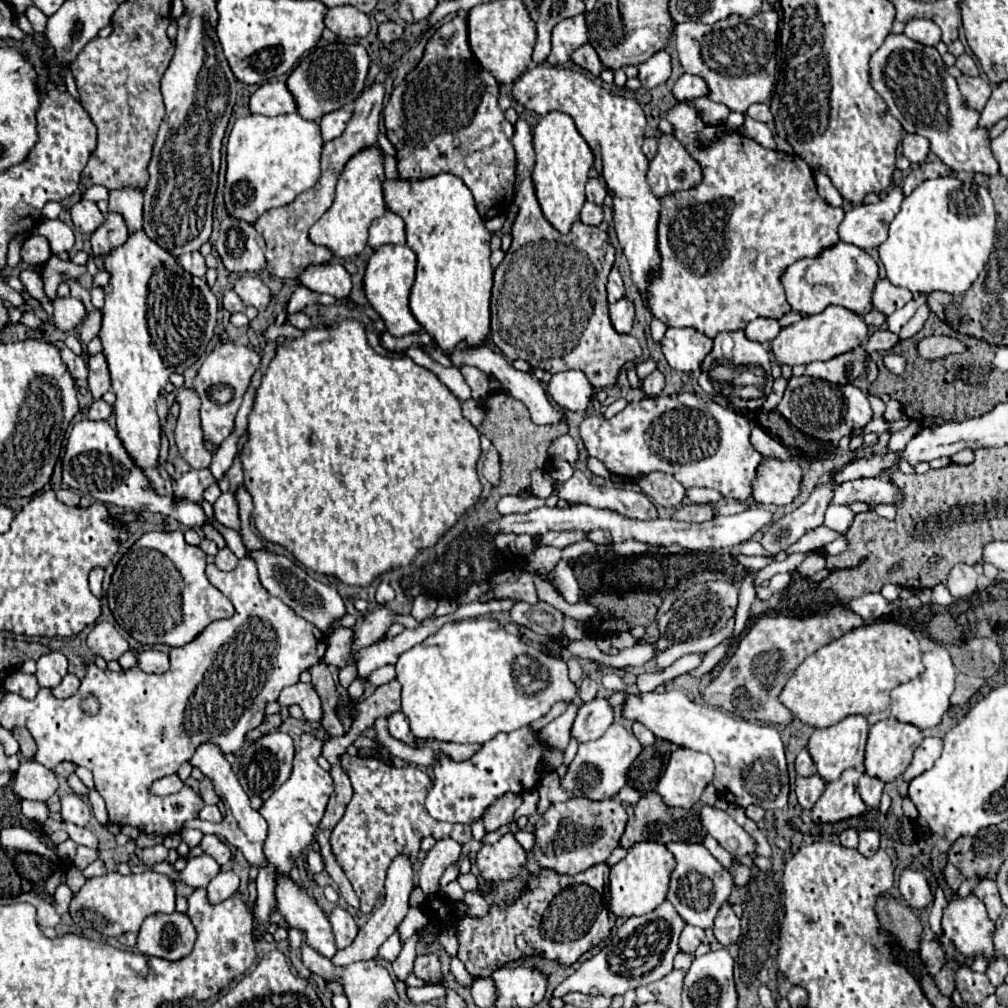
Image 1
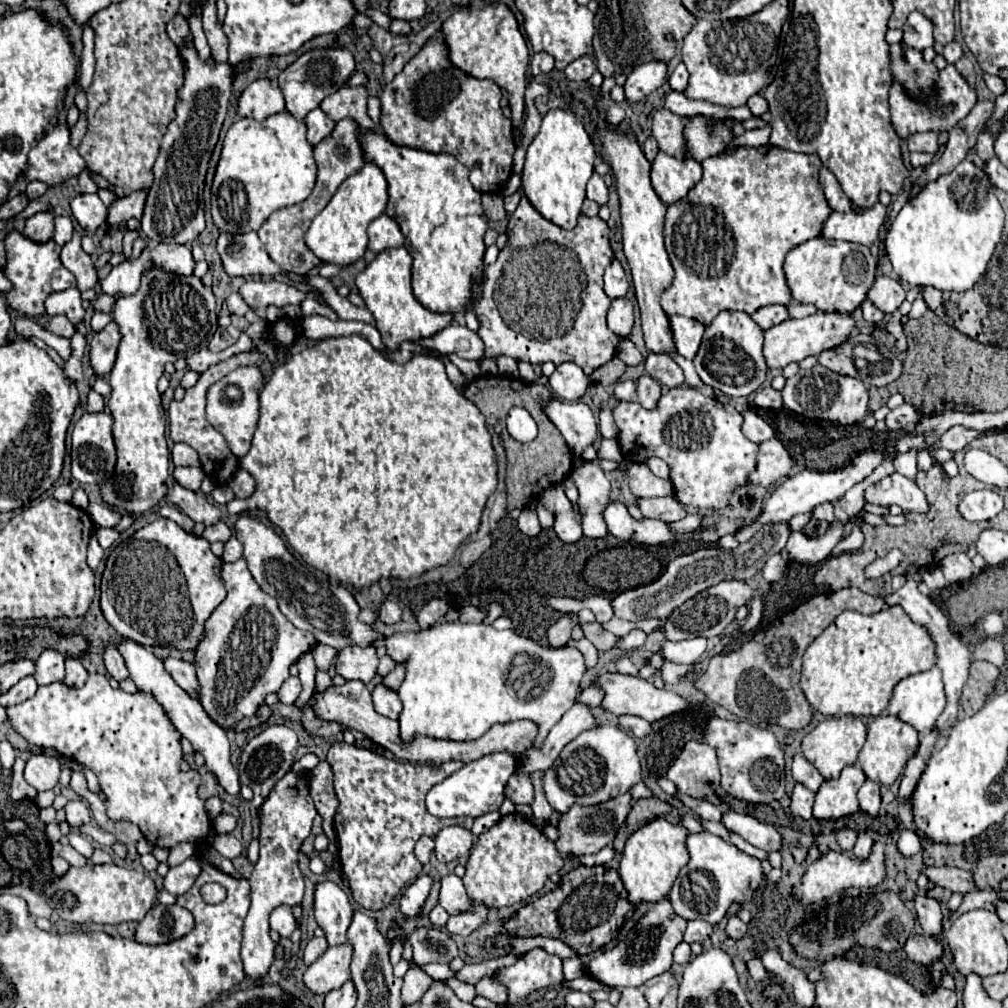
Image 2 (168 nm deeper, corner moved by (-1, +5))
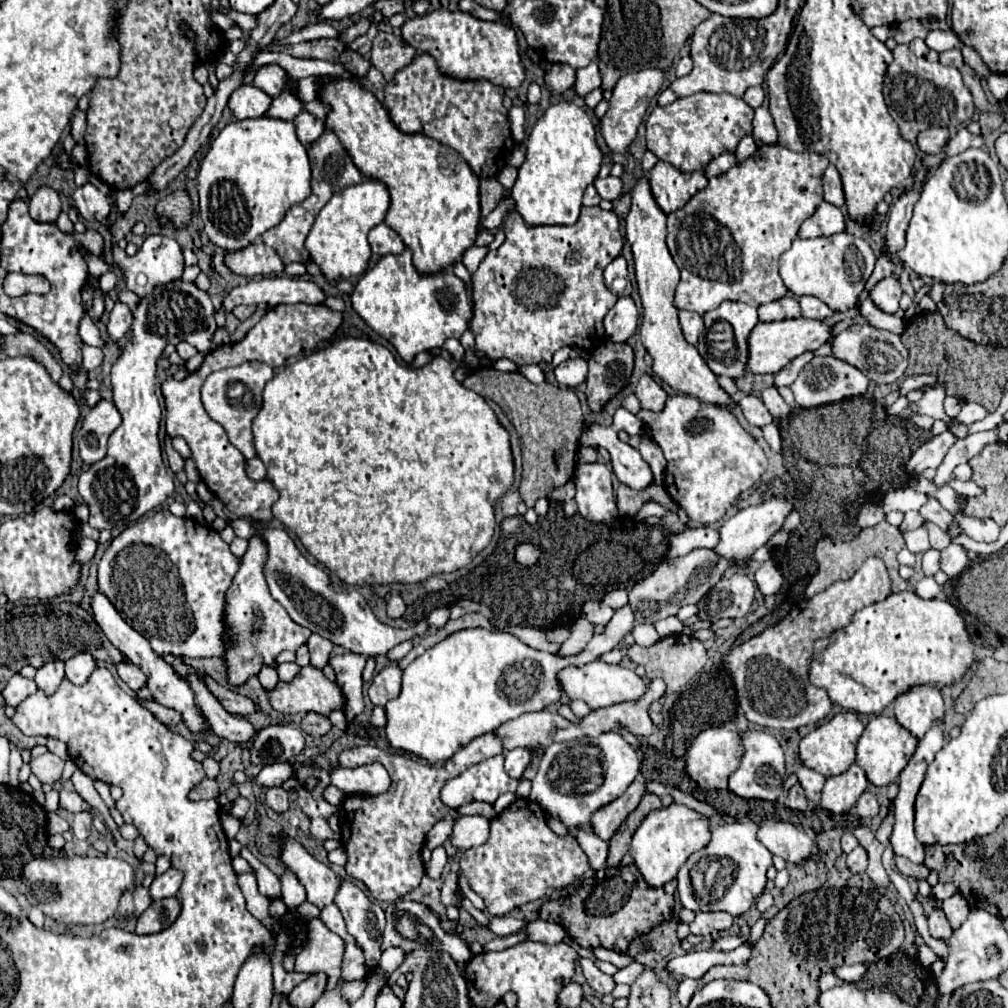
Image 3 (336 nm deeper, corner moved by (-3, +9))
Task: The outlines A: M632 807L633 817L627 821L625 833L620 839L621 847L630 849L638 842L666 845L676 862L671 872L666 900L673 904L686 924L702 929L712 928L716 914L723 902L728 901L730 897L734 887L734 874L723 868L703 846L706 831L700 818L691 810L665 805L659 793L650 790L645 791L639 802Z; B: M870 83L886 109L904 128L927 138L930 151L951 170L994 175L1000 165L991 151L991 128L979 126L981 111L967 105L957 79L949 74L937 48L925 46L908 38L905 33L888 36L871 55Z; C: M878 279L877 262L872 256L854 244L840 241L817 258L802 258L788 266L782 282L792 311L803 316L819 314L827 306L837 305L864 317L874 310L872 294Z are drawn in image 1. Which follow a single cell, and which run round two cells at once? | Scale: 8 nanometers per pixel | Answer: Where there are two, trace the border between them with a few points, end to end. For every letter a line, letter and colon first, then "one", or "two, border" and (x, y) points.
A: two, border (701, 843), (671, 841), (665, 844)
B: one
C: one

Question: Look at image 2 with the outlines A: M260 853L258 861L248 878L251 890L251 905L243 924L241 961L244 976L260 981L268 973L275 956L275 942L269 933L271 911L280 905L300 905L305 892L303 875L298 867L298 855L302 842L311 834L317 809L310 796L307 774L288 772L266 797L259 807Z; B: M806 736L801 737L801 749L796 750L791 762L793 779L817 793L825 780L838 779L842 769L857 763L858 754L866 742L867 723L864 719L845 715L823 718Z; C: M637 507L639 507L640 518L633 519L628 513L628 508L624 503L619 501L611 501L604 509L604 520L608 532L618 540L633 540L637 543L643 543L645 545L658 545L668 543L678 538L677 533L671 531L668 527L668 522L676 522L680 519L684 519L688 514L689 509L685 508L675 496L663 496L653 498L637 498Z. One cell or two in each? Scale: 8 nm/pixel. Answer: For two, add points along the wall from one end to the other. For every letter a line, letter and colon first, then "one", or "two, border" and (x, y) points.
A: one
B: two, border (799, 750), (812, 765), (824, 780)
C: two, border (640, 517), (658, 518), (667, 523)

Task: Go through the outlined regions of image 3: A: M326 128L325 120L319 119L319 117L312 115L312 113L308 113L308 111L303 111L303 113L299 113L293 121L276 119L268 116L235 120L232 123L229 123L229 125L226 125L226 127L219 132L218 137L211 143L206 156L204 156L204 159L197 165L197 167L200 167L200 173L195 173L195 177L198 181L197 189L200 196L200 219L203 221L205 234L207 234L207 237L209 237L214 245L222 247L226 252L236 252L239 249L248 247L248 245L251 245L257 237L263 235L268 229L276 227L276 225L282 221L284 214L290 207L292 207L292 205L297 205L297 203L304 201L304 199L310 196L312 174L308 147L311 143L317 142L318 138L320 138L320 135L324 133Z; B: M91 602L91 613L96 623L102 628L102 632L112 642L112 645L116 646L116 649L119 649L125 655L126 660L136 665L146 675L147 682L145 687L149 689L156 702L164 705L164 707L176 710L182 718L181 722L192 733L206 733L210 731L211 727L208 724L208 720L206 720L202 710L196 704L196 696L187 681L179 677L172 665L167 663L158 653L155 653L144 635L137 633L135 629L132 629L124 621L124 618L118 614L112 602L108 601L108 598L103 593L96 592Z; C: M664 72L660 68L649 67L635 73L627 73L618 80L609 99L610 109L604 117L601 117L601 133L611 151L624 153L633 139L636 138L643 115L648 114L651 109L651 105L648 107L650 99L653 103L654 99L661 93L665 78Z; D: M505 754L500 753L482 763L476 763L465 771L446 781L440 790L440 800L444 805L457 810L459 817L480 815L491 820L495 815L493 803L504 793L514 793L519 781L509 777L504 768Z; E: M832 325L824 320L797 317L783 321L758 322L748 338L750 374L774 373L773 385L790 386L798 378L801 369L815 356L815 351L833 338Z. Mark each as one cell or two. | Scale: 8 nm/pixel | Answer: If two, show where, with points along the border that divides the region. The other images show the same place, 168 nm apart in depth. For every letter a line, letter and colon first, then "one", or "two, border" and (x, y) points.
A: two, border (293, 121), (297, 137), (308, 146)
B: one
C: one
D: two, border (492, 804), (481, 800), (472, 800), (456, 809)
E: two, border (814, 352), (803, 352), (774, 373)

